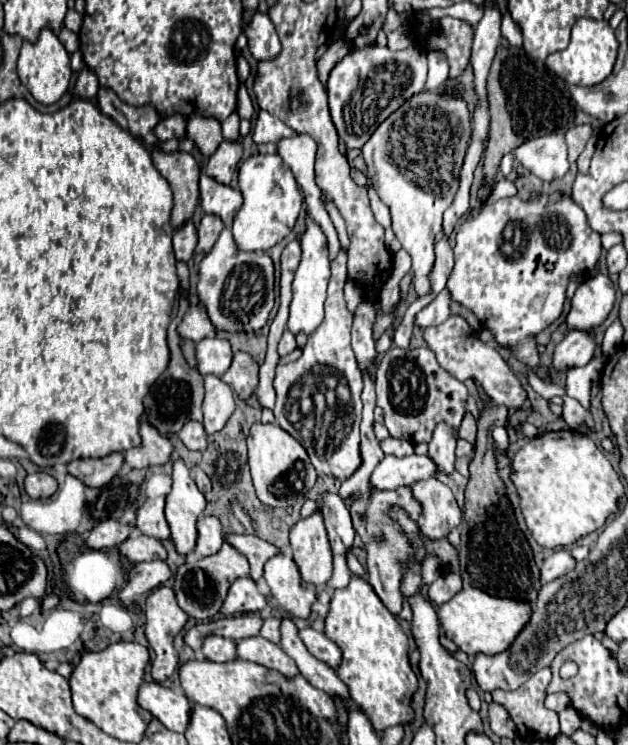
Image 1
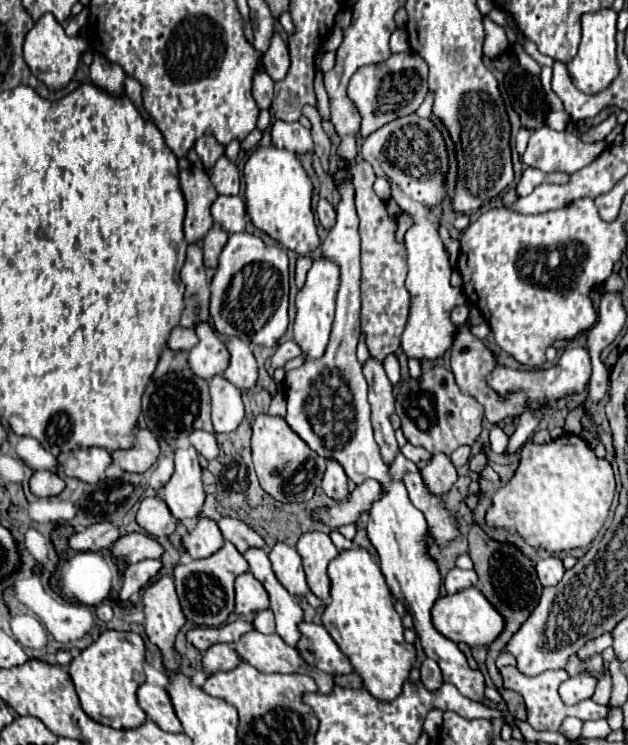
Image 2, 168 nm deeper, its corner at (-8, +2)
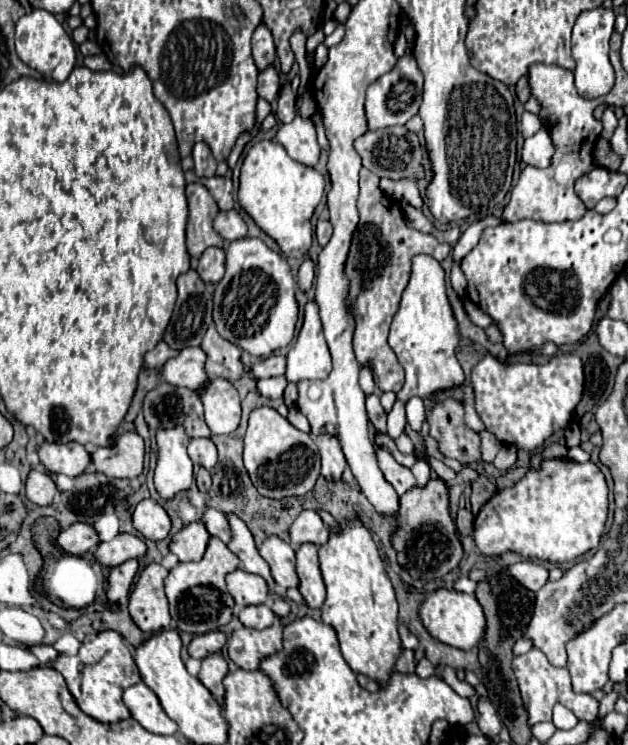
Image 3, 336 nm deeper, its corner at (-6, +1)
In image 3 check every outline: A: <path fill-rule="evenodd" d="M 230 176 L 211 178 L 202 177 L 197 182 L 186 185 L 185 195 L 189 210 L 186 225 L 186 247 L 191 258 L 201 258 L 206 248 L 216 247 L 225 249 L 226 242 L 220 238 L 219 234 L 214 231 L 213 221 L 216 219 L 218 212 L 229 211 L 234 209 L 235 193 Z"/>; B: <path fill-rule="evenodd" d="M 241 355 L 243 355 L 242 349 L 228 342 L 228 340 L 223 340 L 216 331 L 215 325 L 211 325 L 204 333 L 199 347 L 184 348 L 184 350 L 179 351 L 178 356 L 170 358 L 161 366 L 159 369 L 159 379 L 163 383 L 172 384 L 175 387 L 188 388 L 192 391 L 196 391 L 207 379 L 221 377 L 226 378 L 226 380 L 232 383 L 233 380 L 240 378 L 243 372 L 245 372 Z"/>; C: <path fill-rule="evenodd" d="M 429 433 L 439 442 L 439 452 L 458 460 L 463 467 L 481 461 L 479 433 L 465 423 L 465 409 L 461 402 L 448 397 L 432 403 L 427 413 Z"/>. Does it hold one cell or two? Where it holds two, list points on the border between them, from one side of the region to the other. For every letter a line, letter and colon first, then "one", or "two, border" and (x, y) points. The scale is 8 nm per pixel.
A: two, border (197, 182), (210, 194), (220, 210)
B: two, border (199, 346), (205, 356), (203, 369), (208, 378)
C: one

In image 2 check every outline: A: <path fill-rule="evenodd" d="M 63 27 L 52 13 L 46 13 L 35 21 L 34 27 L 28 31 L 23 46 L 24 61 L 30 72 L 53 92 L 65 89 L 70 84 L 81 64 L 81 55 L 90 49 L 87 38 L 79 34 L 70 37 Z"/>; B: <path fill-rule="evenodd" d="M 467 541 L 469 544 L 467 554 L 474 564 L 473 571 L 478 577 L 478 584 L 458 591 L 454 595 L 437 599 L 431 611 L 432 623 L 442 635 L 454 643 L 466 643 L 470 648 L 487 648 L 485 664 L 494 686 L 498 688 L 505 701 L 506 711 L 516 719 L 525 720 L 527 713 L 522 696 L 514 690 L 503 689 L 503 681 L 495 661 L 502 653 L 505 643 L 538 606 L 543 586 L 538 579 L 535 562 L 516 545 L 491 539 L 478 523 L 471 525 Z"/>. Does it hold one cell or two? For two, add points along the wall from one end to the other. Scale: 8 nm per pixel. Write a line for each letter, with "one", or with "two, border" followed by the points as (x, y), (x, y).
A: one
B: two, border (477, 586), (505, 620), (503, 629), (487, 648)

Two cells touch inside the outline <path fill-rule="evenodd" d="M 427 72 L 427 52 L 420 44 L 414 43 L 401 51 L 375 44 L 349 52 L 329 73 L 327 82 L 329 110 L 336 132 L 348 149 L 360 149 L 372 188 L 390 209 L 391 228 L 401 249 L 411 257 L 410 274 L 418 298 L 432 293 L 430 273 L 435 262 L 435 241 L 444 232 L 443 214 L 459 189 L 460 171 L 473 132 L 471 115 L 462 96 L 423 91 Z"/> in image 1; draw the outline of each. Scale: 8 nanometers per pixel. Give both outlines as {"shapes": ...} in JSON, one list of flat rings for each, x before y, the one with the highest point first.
{"shapes":[[[417,43,401,51,375,44,349,52,329,73,327,82,330,115,346,147,361,149,386,118,425,89,427,72,427,52]],[[422,91,408,98,397,111,386,118,360,149,372,188,389,207,391,228,400,242,401,249,411,257,410,274,413,275,413,287,418,298,432,293,430,273,435,262,435,241,444,232,443,214,453,203,459,189,460,171,473,132,470,116,462,96]]]}

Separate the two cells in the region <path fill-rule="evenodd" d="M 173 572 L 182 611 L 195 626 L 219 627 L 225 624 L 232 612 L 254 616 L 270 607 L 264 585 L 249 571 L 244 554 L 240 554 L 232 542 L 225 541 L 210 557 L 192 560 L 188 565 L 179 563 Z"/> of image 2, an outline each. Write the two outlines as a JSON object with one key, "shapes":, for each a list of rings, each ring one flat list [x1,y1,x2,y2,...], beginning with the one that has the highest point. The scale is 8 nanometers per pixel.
{"shapes":[[[225,541,224,545,210,557,192,560,188,565,182,563,176,565,173,580,186,619,192,621,195,626,219,627,225,624,229,615,235,612,235,580,248,570,249,565,244,554,240,554,235,545,228,541]],[[251,571,238,576,235,580,235,613,254,616,269,607,269,596,264,585]]]}

